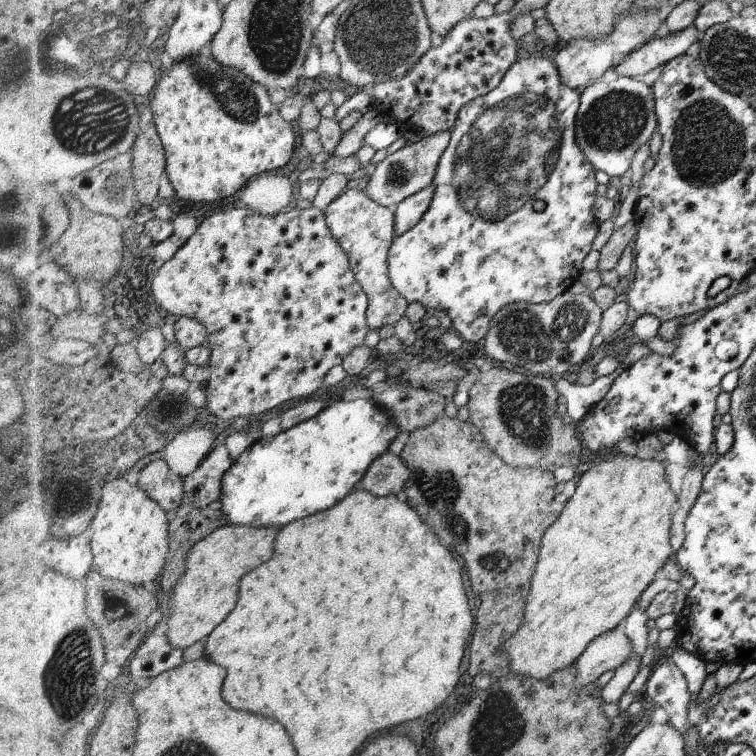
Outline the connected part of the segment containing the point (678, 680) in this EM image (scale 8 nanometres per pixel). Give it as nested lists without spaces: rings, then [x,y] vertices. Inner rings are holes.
[[[664,659],[650,672],[645,695],[666,710],[668,722],[686,737],[690,728],[687,711],[690,693],[683,670],[676,663]]]

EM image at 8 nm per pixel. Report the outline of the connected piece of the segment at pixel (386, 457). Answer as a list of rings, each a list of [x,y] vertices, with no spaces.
[[[386,452],[369,466],[360,490],[366,490],[377,497],[396,495],[404,490],[410,477],[405,462],[399,456]]]

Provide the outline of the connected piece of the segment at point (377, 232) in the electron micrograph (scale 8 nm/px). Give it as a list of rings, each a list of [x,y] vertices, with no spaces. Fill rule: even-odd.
[[[361,186],[343,193],[327,206],[325,210],[325,221],[328,223],[333,237],[337,239],[342,250],[348,255],[353,273],[369,297],[368,312],[365,314],[368,319],[369,328],[379,330],[382,326],[386,326],[386,324],[394,326],[405,316],[406,309],[409,306],[409,302],[393,287],[393,283],[389,279],[388,254],[395,238],[394,221],[396,220],[396,214],[394,210],[382,206],[381,203],[377,203],[371,199]]]

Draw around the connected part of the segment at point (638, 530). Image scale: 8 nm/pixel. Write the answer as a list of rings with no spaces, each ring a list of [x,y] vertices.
[[[634,455],[630,460],[624,458],[620,462],[614,462],[614,459],[604,459],[600,464],[592,465],[589,470],[582,474],[577,482],[574,495],[567,500],[563,511],[559,514],[557,520],[550,525],[542,540],[542,566],[538,566],[538,578],[534,578],[534,594],[530,594],[530,610],[525,610],[522,634],[518,634],[518,638],[512,638],[500,648],[503,654],[506,654],[509,658],[509,667],[513,674],[537,679],[546,678],[556,669],[566,668],[576,662],[586,648],[601,634],[622,627],[640,595],[648,588],[648,584],[654,580],[654,574],[658,572],[658,568],[662,568],[666,564],[668,556],[672,554],[672,550],[670,550],[671,542],[668,542],[668,540],[672,538],[670,520],[673,520],[672,504],[674,502],[676,502],[676,494],[670,490],[670,482],[666,480],[666,474],[664,474],[664,464],[658,459],[642,459],[638,455]]]

